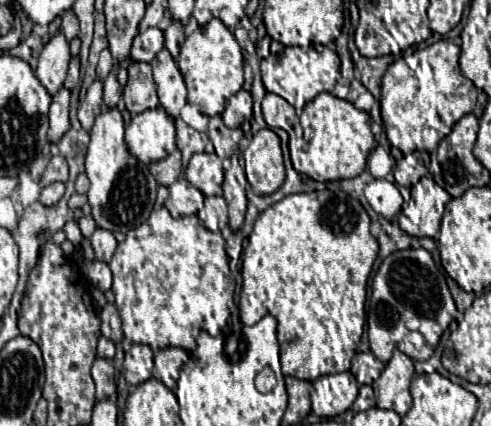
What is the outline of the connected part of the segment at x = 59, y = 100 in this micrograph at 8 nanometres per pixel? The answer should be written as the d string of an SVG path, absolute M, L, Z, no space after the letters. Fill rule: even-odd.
M61 87L51 99L49 111L49 141L57 143L59 137L69 129L69 89Z

